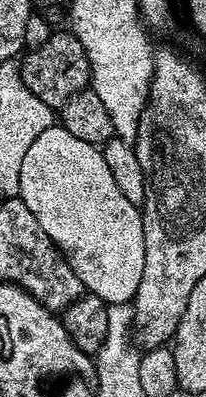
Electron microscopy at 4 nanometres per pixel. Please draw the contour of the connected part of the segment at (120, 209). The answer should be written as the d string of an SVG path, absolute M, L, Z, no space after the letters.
M60 124L48 126L43 132L39 132L39 136L35 136L31 148L27 148L27 156L23 156L19 174L19 196L25 201L27 208L31 208L31 216L35 216L35 220L39 220L39 228L43 228L43 232L47 232L47 236L51 236L51 240L61 249L62 256L69 261L69 267L73 269L75 276L79 276L82 287L88 293L99 296L109 306L132 303L139 288L139 280L143 280L145 233L143 232L141 210L135 204L131 204L131 200L127 200L127 196L123 196L123 192L119 190L119 184L115 184L115 176L111 176L111 168L107 168L104 153L98 147L92 146L87 140L79 140L79 136L71 136L71 132L67 132L65 126Z

